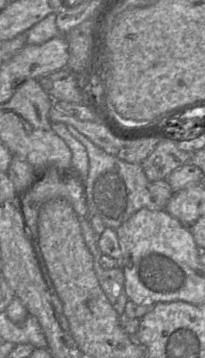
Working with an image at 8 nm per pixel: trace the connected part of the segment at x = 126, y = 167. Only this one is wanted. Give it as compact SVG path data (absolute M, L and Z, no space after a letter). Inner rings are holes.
M67 124L67 129L86 148L88 154L89 172L84 185L90 215L99 216L106 227L116 230L141 208L165 210L173 195L166 179L148 180L141 164L128 163L105 152L70 124Z

